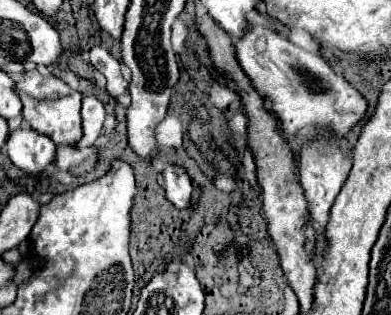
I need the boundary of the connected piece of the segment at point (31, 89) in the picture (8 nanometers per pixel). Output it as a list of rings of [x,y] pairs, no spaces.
[[[25,71],[21,79],[17,79],[17,93],[23,103],[23,119],[25,123],[51,137],[57,145],[75,145],[79,141],[81,133],[81,93],[69,89],[61,79],[57,77],[43,77],[39,71]]]

